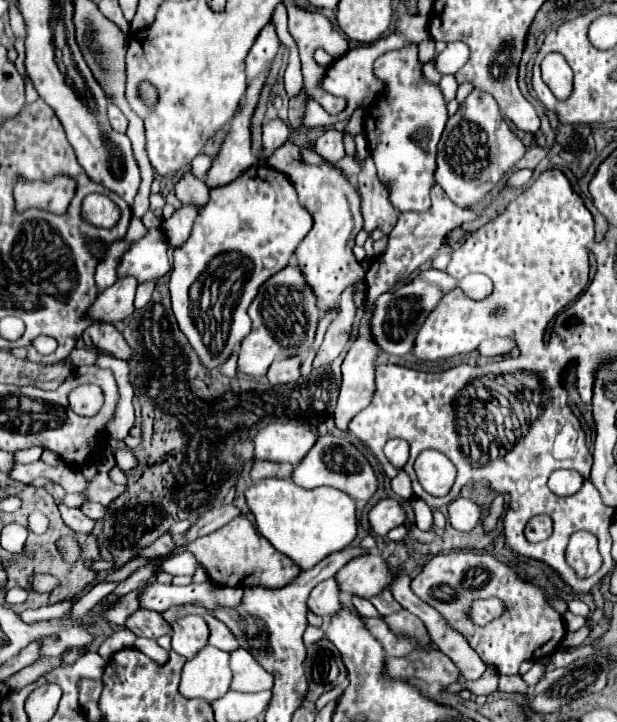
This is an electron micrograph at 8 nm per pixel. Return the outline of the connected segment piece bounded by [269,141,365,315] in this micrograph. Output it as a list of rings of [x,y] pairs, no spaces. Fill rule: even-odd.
[[[287,141],[269,157],[269,165],[291,179],[299,203],[313,217],[313,229],[297,247],[295,259],[303,273],[303,279],[307,281],[307,285],[311,285],[311,291],[315,293],[321,315],[337,313],[339,295],[351,283],[365,277],[365,271],[353,255],[355,235],[363,229],[357,187],[329,165],[303,165],[303,161],[299,161],[299,147],[291,141]]]

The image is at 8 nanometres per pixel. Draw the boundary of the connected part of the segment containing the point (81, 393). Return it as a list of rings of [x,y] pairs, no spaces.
[[[81,385],[71,391],[69,407],[79,415],[96,415],[103,405],[103,393],[97,385]]]

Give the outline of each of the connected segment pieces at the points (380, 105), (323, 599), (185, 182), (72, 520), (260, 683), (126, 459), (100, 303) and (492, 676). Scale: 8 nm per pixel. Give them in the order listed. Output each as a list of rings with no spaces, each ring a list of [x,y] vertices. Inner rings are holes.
[[[407,43],[403,49],[389,51],[375,61],[375,77],[385,83],[383,93],[365,107],[365,137],[377,167],[377,177],[389,191],[389,201],[397,211],[427,211],[431,189],[435,187],[437,143],[445,129],[447,103],[437,83],[423,81],[419,49]]]
[[[327,579],[315,587],[307,601],[307,607],[319,617],[331,617],[341,609],[339,589],[335,579]]]
[[[189,173],[183,175],[183,179],[175,185],[175,193],[177,193],[177,199],[183,203],[183,205],[195,205],[197,211],[203,209],[203,205],[209,201],[207,193],[207,185],[203,179],[197,179]]]
[[[59,505],[59,511],[61,511],[61,517],[63,517],[63,523],[69,529],[73,529],[75,533],[91,533],[95,521],[89,519],[87,515],[83,515],[79,509],[69,509],[69,507]]]
[[[245,649],[231,651],[231,671],[233,679],[229,689],[241,693],[259,693],[273,687],[273,677],[267,673]]]
[[[115,449],[113,453],[115,453],[115,463],[117,463],[123,471],[127,471],[127,469],[131,469],[131,467],[137,465],[137,463],[135,463],[135,457],[133,457],[133,453],[131,453],[129,449]]]
[[[135,277],[119,279],[115,285],[105,289],[103,293],[99,293],[99,297],[93,301],[91,313],[87,313],[87,317],[91,317],[91,321],[103,321],[103,323],[123,321],[125,317],[129,317],[133,313],[135,289],[137,289]]]
[[[486,669],[483,677],[481,679],[469,682],[467,685],[470,686],[470,690],[476,696],[485,695],[488,696],[492,692],[494,692],[499,683],[499,674],[496,670]]]

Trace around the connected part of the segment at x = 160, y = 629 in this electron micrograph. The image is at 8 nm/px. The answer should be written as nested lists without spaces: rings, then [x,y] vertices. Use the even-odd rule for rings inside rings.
[[[137,609],[127,619],[125,627],[131,629],[137,637],[147,637],[147,639],[159,639],[159,637],[171,633],[171,623],[165,621],[161,613],[147,611],[147,609]]]

